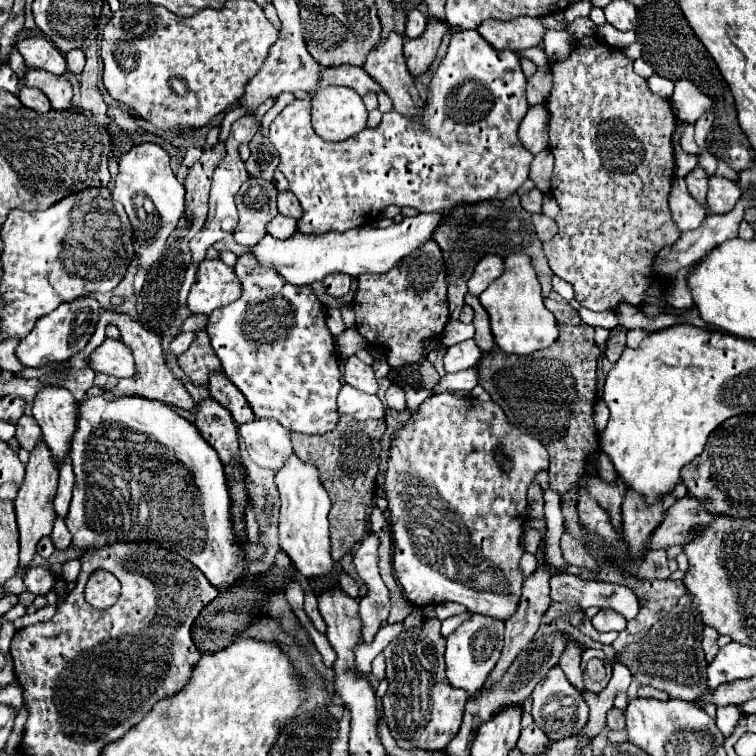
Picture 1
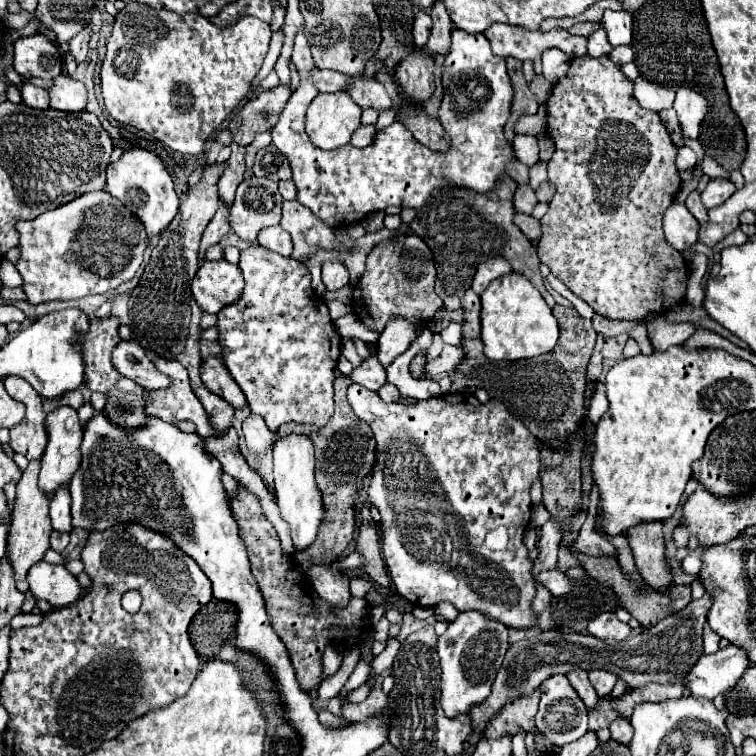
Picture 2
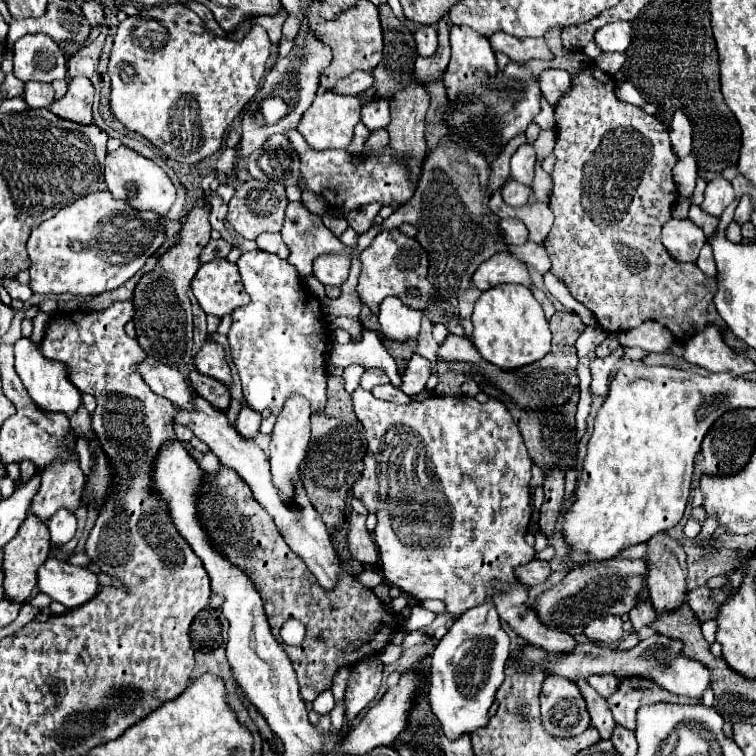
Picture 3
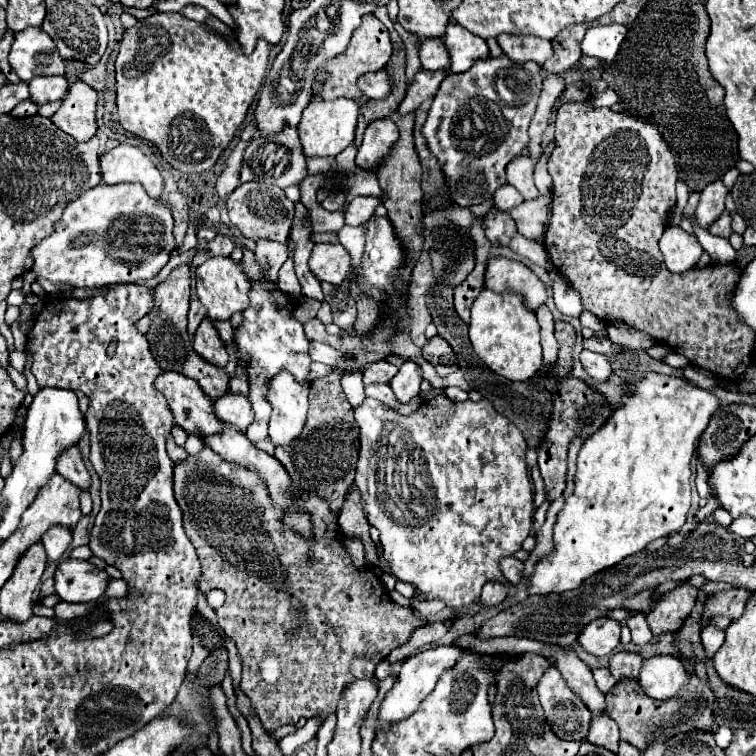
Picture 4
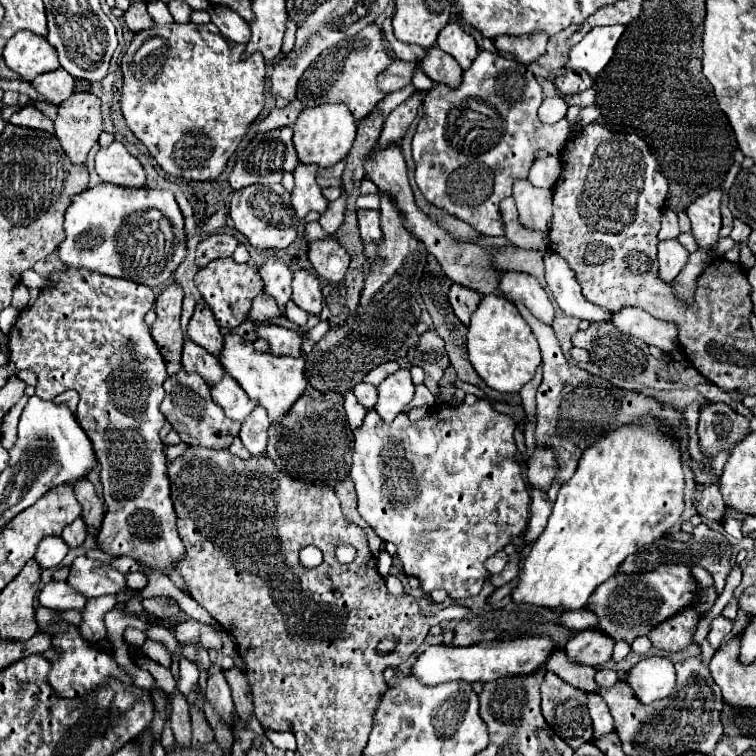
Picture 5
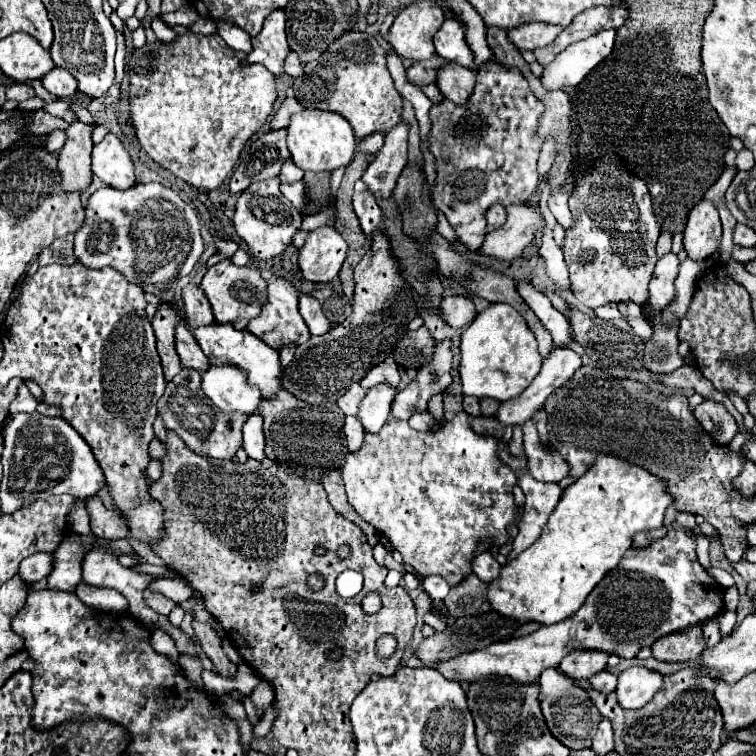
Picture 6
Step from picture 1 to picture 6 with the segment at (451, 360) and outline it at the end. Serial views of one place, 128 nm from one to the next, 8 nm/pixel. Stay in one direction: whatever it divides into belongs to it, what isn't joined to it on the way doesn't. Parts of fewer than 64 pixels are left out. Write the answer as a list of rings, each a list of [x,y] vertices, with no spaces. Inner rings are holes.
[[[380,384],[366,392],[356,414],[366,434],[378,434],[378,430],[386,424],[386,420],[390,418],[392,396],[396,396],[396,392],[396,388],[388,388],[386,384]]]

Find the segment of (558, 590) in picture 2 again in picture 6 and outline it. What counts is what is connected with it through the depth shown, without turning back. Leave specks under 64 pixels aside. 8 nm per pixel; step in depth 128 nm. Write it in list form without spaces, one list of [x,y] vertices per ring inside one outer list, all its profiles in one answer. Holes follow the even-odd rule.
[[[484,552],[480,556],[476,556],[472,560],[472,572],[482,580],[482,582],[488,582],[492,580],[492,576],[498,576],[500,572],[500,564],[496,562],[496,558],[490,554],[490,552]]]

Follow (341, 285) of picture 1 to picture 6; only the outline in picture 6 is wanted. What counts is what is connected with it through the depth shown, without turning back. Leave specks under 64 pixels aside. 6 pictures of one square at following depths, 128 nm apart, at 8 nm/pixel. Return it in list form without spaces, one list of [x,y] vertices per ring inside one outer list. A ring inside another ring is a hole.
[[[332,226],[308,232],[304,246],[298,250],[298,268],[310,282],[332,282],[346,258],[346,244]]]

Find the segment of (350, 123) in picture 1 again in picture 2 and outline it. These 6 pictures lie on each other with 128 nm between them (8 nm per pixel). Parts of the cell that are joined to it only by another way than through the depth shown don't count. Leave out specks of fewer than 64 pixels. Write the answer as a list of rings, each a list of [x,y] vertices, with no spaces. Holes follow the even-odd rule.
[[[334,92],[334,94],[318,94],[308,110],[306,110],[306,134],[310,136],[312,144],[322,150],[334,150],[350,142],[352,132],[360,126],[360,116],[362,110],[358,104],[350,98],[348,92]]]

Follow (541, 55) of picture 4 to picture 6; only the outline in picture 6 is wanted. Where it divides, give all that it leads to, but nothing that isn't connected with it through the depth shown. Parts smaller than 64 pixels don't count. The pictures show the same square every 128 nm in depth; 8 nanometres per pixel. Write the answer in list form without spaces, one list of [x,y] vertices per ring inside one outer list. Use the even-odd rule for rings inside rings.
[[[532,22],[532,24],[520,24],[516,28],[510,28],[508,38],[514,42],[518,50],[534,50],[534,48],[550,44],[560,32],[562,32],[560,26]]]

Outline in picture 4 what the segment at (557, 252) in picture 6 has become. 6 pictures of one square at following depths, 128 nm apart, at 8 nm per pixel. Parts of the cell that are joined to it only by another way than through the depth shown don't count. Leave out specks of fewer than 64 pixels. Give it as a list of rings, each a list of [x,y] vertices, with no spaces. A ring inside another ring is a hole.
[[[550,270],[550,280],[552,280],[552,288],[554,288],[554,304],[556,304],[556,308],[566,316],[580,318],[580,314],[584,312],[584,306],[580,302],[580,294],[556,270]]]

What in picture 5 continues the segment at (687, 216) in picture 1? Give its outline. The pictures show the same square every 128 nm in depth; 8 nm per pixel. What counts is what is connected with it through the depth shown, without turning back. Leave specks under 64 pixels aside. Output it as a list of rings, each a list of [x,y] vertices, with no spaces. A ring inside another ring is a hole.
[[[666,240],[658,244],[658,276],[662,282],[672,282],[678,272],[684,268],[686,260],[688,260],[688,252],[684,250],[684,246],[678,240]]]

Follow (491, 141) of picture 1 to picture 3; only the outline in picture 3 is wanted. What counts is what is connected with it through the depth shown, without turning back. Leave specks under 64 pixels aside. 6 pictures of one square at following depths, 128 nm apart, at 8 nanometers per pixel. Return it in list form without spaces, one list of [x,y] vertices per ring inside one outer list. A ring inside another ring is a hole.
[[[452,26],[450,28],[450,46],[452,46],[452,58],[448,64],[448,70],[444,74],[444,86],[448,90],[450,100],[454,100],[454,96],[458,92],[468,92],[468,94],[480,94],[480,88],[484,86],[484,80],[488,80],[488,76],[492,76],[492,72],[496,72],[496,56],[490,48],[488,38],[480,36],[478,32],[474,32],[468,26]],[[292,130],[286,136],[292,140],[296,154],[300,156],[302,186],[320,194],[330,206],[338,208],[340,212],[350,212],[370,202],[406,204],[414,194],[416,184],[408,180],[408,168],[400,160],[392,158],[390,146],[382,150],[382,154],[376,160],[356,160],[346,150],[312,150],[298,130]]]

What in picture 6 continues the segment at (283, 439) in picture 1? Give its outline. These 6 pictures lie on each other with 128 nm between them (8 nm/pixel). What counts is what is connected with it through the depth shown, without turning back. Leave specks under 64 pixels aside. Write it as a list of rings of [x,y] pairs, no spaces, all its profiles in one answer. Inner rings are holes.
[[[210,364],[206,372],[202,372],[202,390],[204,394],[212,400],[212,404],[216,408],[220,408],[222,412],[254,412],[256,404],[260,402],[262,394],[256,386],[248,384],[248,376],[242,368],[232,366],[232,364]]]

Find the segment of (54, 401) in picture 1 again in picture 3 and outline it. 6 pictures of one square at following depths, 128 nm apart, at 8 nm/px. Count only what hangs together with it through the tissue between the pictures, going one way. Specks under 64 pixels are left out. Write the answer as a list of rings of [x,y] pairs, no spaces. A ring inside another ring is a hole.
[[[70,450],[70,460],[56,464],[56,468],[42,470],[42,484],[32,500],[32,514],[46,522],[60,508],[74,512],[80,506],[80,496],[84,490],[84,474],[78,464],[78,456]]]

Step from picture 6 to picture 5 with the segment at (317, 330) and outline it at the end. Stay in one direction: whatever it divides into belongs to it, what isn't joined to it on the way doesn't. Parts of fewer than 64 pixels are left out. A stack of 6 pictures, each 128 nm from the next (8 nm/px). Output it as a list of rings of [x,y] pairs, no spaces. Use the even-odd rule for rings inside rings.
[[[296,270],[292,280],[292,300],[308,316],[320,316],[322,310],[322,292],[320,282],[306,270]]]

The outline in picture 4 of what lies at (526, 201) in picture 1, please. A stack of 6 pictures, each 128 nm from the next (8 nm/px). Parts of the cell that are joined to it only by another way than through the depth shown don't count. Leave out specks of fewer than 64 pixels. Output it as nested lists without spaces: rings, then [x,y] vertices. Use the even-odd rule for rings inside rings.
[[[510,184],[500,186],[500,188],[496,190],[496,194],[494,194],[494,206],[496,206],[498,210],[504,210],[504,212],[516,208],[516,206],[522,204],[522,202],[524,202],[524,198],[522,198],[520,192],[516,192]]]

